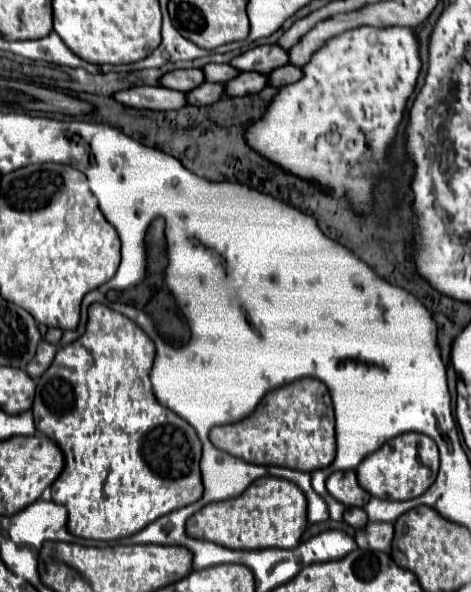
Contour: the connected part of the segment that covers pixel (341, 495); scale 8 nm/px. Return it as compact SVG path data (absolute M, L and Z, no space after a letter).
M355 470L333 472L327 480L327 490L345 506L365 506L369 500L369 494L357 482Z

